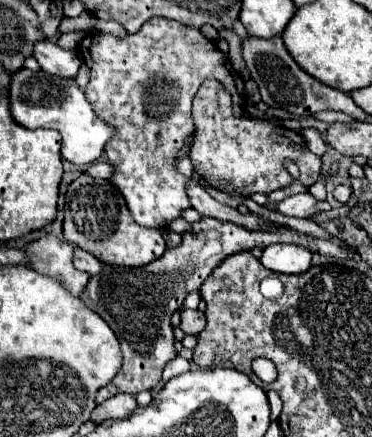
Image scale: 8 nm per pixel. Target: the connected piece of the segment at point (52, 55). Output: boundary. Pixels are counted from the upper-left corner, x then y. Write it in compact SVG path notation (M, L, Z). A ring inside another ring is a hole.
M52 40L36 42L32 56L38 60L38 64L44 72L62 76L62 78L76 78L76 72L82 64L78 50L64 50Z

